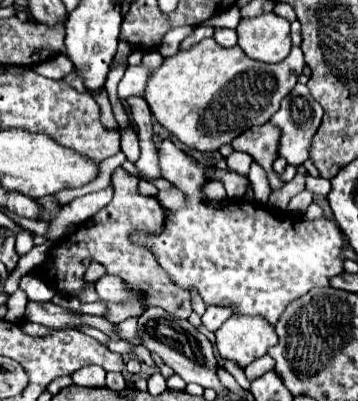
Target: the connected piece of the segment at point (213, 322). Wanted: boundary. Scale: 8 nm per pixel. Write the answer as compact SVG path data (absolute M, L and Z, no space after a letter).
M207 307L205 315L201 317L203 325L209 329L209 331L217 331L221 327L221 323L225 319L231 317L231 309L223 309L223 307Z

